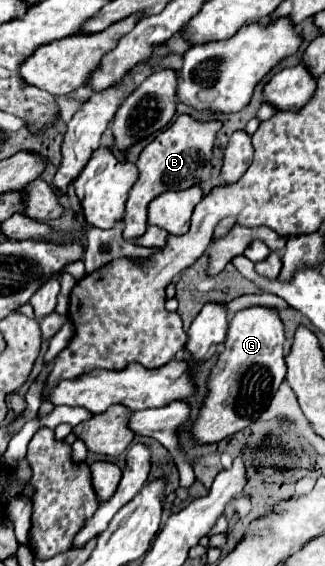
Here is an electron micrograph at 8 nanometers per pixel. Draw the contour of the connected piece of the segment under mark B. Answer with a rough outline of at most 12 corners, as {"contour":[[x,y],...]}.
{"contour":[[180,115],[148,143],[126,201],[124,239],[148,203],[208,181],[222,121]]}

